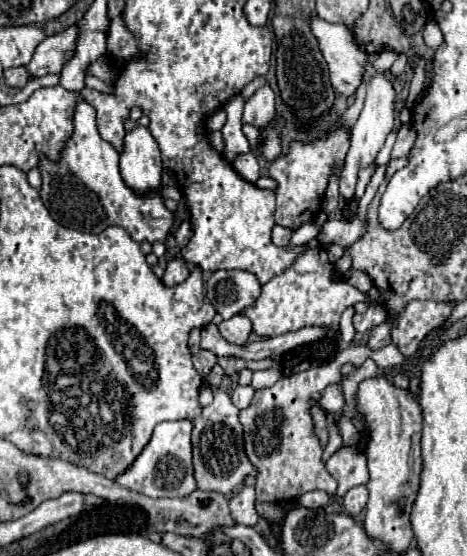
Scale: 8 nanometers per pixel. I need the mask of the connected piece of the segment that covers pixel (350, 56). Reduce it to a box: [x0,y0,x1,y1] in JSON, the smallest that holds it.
[309,16,367,96]

